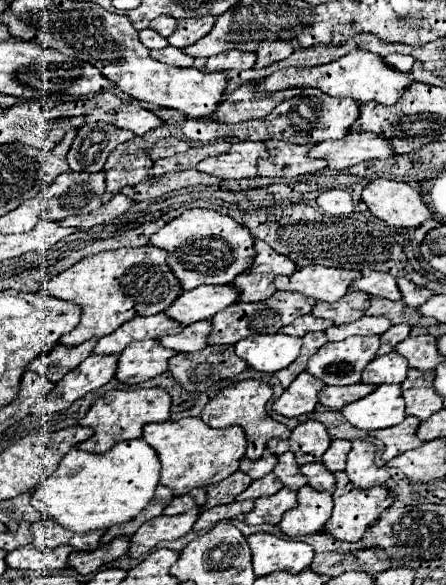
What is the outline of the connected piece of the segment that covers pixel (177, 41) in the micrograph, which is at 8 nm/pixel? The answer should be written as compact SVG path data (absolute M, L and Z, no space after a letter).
M208 16L208 18L180 20L180 26L172 34L172 46L186 48L186 46L198 42L200 38L204 38L212 30L214 22L216 22L216 18L212 18L212 16Z

